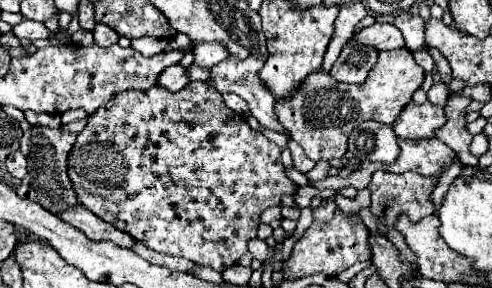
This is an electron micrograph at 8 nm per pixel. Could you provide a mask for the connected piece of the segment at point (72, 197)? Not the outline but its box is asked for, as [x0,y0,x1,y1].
[17,125,77,213]

